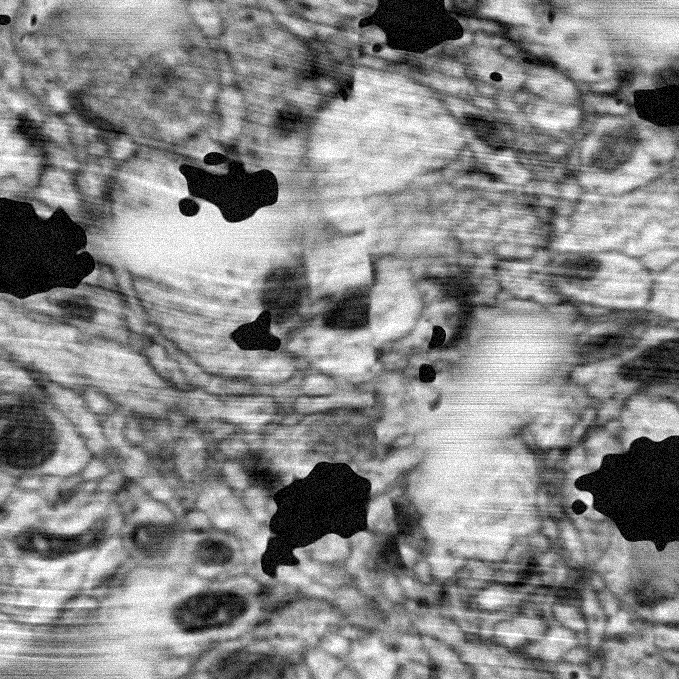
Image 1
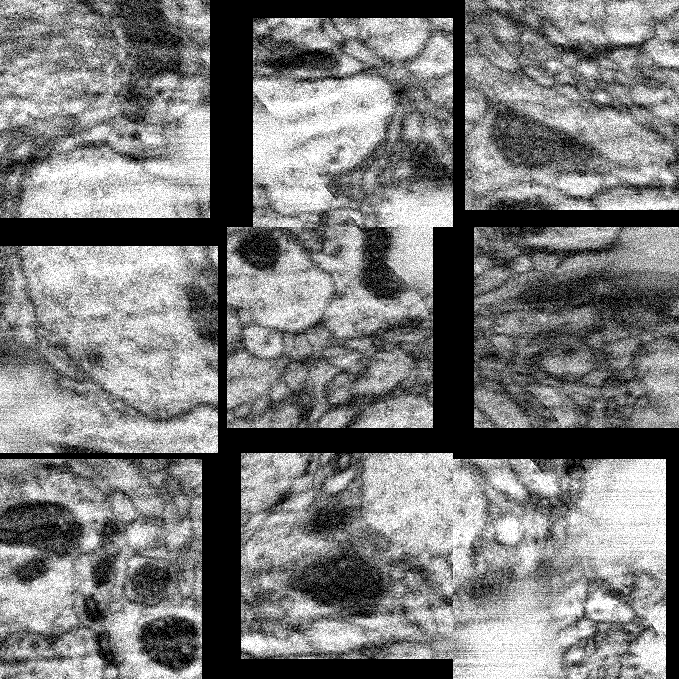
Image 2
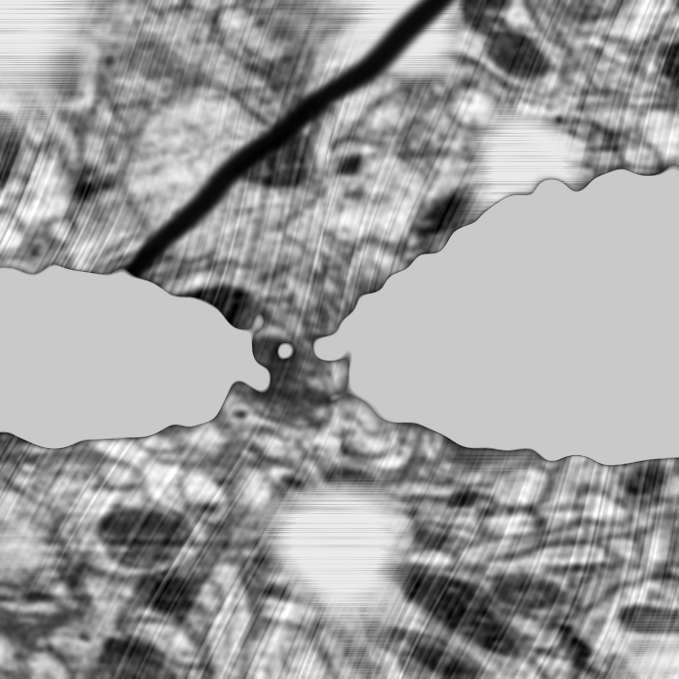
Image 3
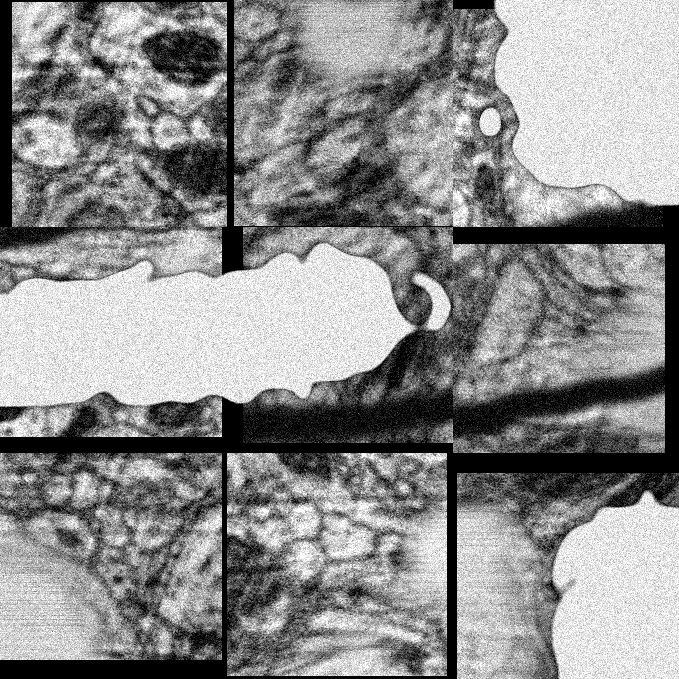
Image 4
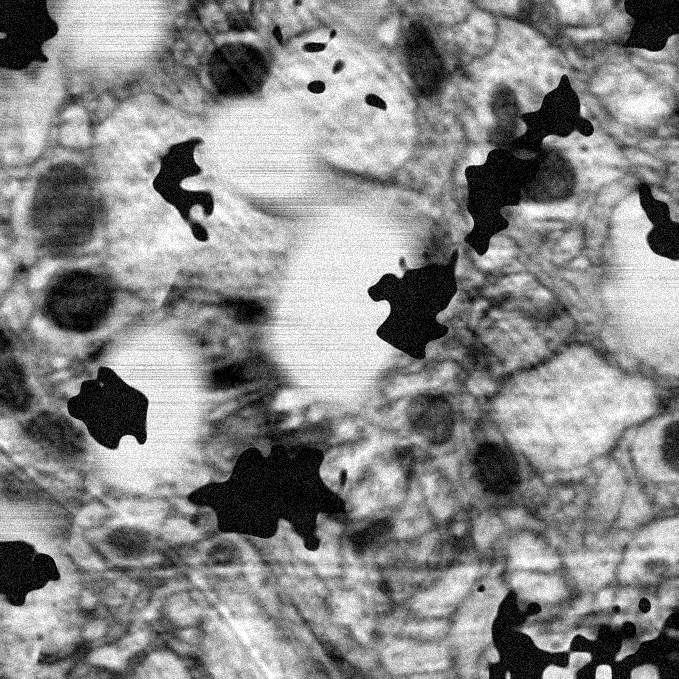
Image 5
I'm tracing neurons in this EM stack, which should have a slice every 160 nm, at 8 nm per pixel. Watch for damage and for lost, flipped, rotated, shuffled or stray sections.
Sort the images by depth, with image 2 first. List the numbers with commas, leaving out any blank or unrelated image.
2, 4, 1, 3, 5

